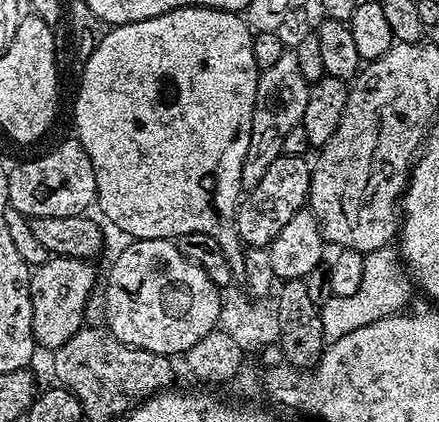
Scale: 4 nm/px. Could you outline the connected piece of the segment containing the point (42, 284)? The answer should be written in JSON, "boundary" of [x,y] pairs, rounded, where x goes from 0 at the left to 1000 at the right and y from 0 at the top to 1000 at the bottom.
{"boundary":[[[112,609],[73,640],[73,775],[84,822],[121,834],[150,815],[194,770],[194,725],[200,704],[221,685],[219,640],[207,618],[144,609]]]}

